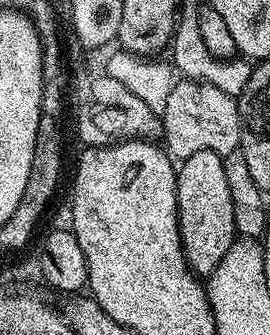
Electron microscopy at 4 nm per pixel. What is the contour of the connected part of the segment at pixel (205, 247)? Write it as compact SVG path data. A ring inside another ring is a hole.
M209 149L193 153L193 157L178 164L177 209L179 210L179 232L181 245L191 270L200 277L210 277L221 265L221 257L229 253L237 238L233 225L233 200L229 198L229 184L225 182L224 156Z

